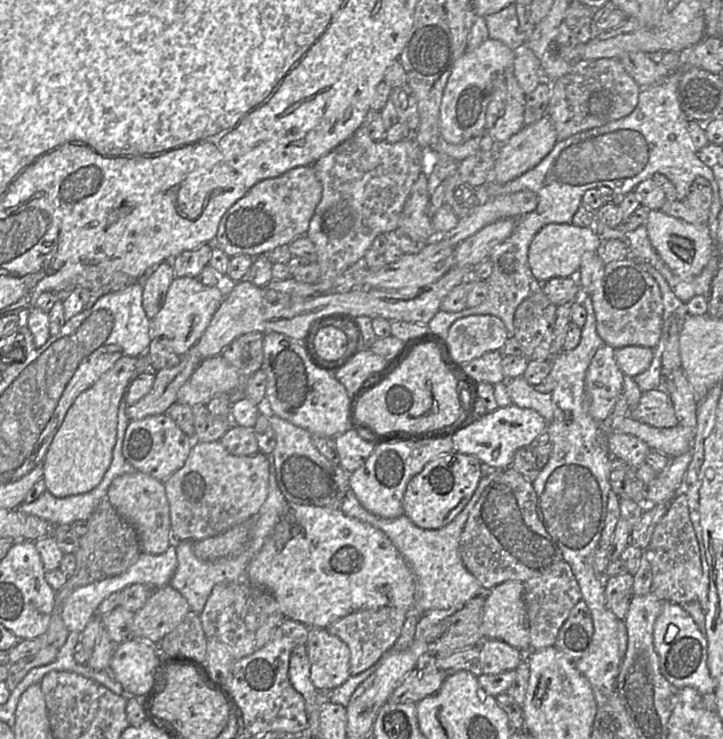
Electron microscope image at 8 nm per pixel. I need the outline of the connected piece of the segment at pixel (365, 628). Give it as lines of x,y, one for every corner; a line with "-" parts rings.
393,607
359,610
342,617
326,627
326,630
340,638
350,650
350,676
369,669
388,652
398,639
409,613

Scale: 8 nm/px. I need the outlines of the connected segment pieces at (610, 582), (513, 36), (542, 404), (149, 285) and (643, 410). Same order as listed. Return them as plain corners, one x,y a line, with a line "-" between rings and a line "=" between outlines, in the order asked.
626,573
604,578
604,591
608,607
616,618
624,620
632,598
633,575
=
515,4
484,17
490,39
499,40
511,50
520,50
526,46
526,37
518,33
519,21
=
523,376
507,379
507,392
512,404
520,408
529,408
537,411
547,425
553,420
554,409
550,394
543,394
535,390
=
165,261
153,268
143,280
139,280
143,285
143,308
150,320
162,308
174,278
171,261
=
661,387
642,392
638,405
629,410
628,416
655,428
672,428
679,425
671,398

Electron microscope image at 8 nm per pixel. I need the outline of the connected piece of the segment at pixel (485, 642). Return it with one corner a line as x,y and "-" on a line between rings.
483,639
480,643
480,653
484,674
515,670
520,662
520,650
497,639

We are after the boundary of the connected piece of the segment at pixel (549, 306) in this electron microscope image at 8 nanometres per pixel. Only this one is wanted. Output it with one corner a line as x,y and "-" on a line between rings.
541,291
530,295
514,315
514,338
527,360
551,360
557,305

